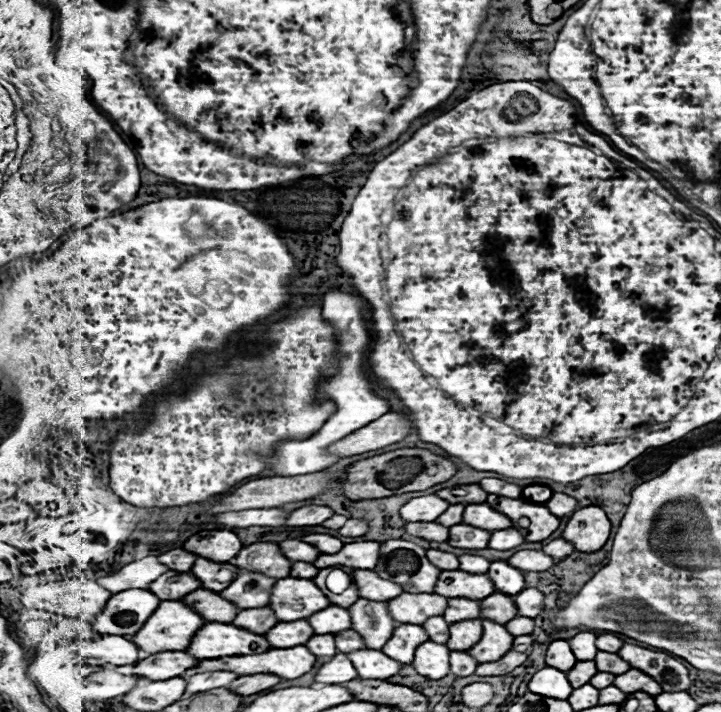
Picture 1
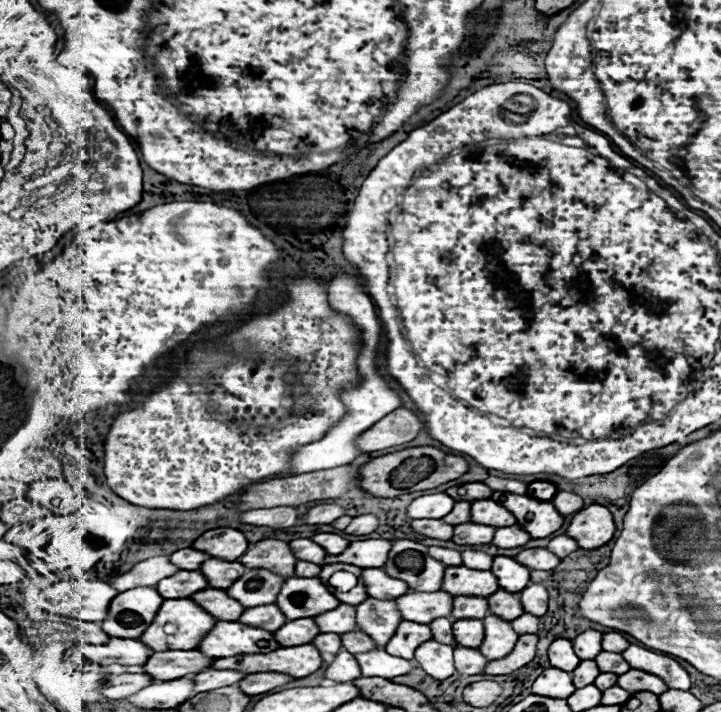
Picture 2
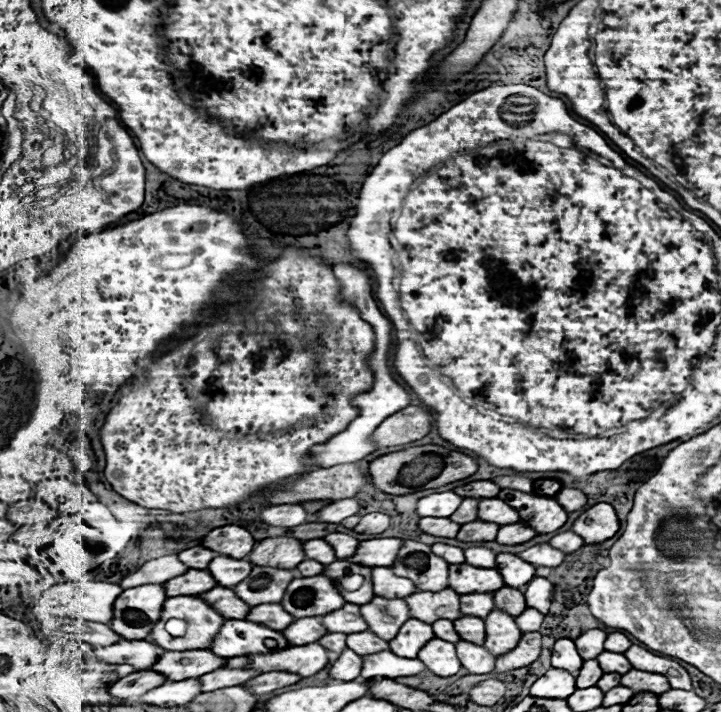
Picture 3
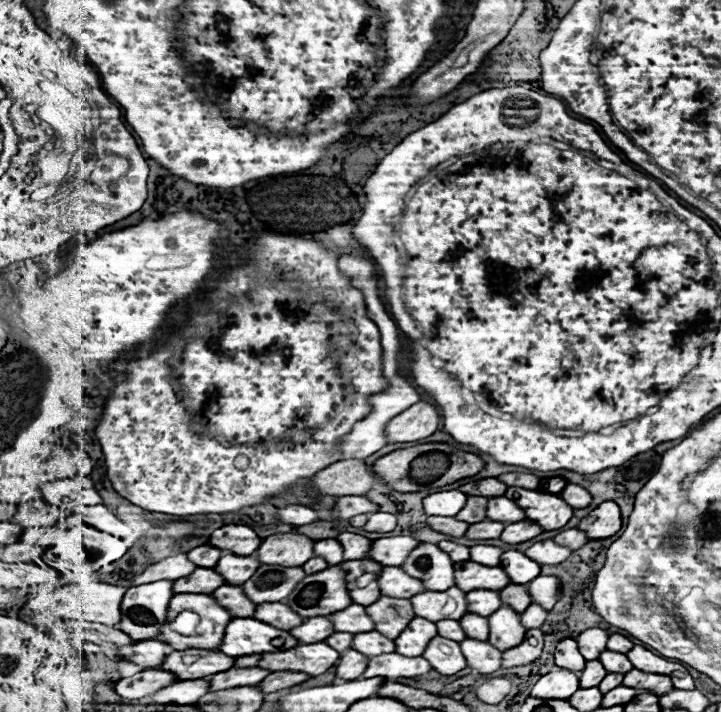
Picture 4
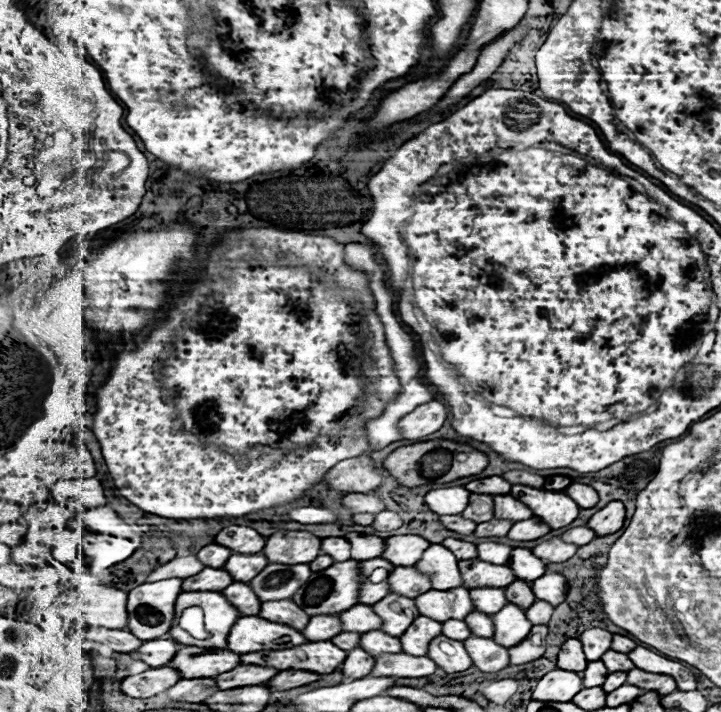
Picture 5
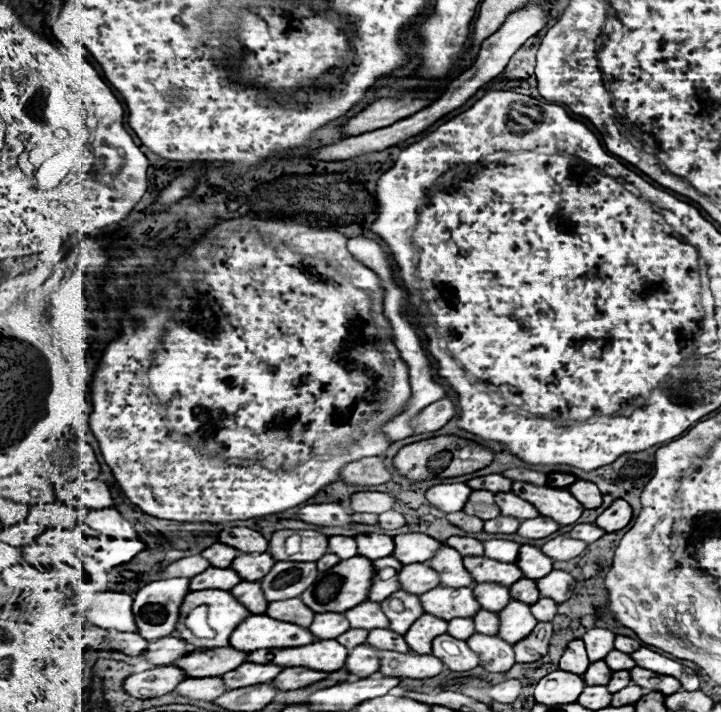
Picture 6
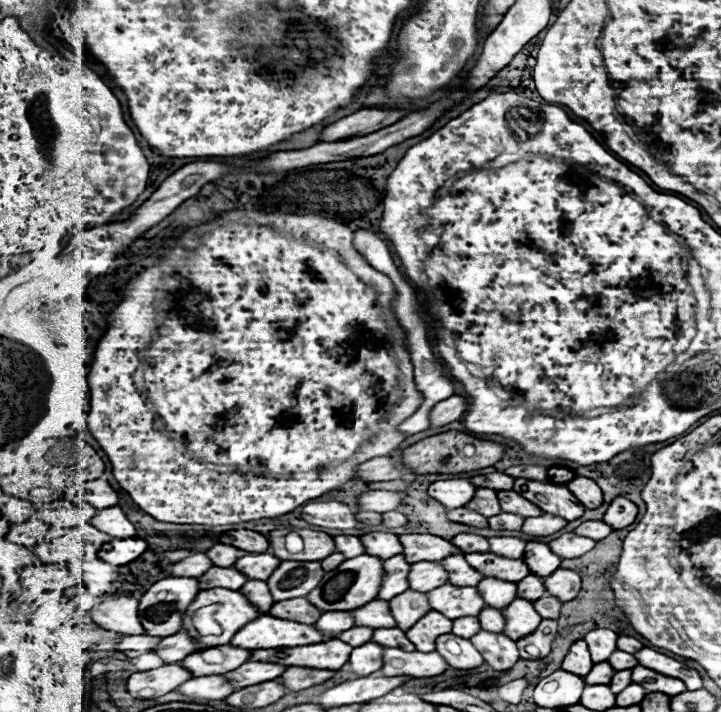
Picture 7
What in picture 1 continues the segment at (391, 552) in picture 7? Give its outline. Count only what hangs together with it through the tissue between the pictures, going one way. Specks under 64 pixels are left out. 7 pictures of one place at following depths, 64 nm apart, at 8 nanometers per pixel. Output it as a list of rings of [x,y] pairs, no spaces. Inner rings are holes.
[[[304,536],[302,540],[316,546],[322,554],[336,554],[344,546],[342,540],[336,536]]]

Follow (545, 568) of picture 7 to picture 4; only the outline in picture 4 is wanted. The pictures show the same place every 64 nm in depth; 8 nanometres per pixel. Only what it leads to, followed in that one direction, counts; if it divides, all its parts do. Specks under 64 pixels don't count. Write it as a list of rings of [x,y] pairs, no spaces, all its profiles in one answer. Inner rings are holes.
[[[508,550],[500,558],[500,566],[508,572],[510,580],[514,584],[528,584],[528,580],[536,578],[540,574],[540,564],[524,556],[524,552]]]

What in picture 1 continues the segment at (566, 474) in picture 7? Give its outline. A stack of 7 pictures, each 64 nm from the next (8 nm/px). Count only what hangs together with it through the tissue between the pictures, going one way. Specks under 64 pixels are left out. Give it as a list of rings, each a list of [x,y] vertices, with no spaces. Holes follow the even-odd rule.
[[[532,484],[532,486],[524,488],[522,496],[530,502],[546,502],[546,500],[550,500],[552,490],[548,486],[542,486],[542,484]]]

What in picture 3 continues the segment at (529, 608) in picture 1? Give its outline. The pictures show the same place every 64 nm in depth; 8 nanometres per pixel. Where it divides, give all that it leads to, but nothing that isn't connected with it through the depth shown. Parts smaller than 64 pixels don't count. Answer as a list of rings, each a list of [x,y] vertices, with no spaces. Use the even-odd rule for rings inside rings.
[[[540,576],[530,580],[526,584],[526,590],[524,590],[526,604],[530,608],[540,610],[542,614],[548,614],[548,608],[550,608],[550,602],[552,602],[552,594],[554,594],[554,584],[548,578],[540,578]]]

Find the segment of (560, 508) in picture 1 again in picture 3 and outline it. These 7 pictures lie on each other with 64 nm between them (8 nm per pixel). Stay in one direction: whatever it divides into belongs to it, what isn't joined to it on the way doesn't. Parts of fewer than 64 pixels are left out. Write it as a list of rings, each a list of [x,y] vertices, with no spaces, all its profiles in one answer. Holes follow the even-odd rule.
[[[562,488],[558,494],[556,494],[556,500],[564,506],[564,510],[568,512],[574,512],[574,510],[580,510],[586,506],[588,498],[584,492],[580,492],[578,488]]]

